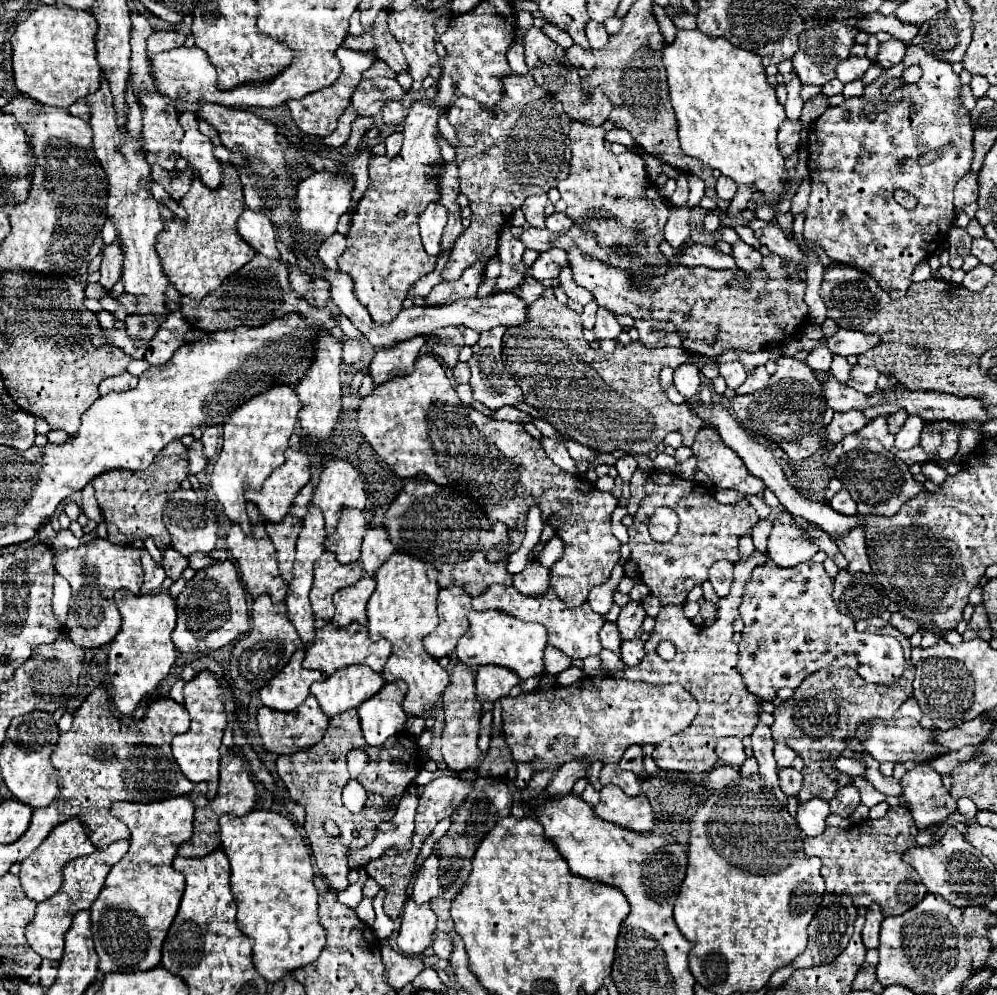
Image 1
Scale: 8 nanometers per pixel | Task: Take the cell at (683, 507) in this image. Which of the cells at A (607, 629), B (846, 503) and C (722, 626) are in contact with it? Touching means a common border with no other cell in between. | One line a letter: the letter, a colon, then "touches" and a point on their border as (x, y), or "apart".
A: apart
B: apart
C: touches (672, 605)

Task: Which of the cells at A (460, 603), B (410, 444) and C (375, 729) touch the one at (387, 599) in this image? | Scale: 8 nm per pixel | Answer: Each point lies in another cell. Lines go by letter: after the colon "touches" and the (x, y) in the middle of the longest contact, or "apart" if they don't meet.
A: touches (433, 629)
B: apart
C: touches (404, 696)

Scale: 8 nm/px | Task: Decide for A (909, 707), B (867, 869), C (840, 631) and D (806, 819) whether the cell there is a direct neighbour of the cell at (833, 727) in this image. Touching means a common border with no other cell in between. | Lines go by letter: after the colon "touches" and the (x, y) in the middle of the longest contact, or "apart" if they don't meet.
A: touches (901, 704)
B: apart
C: touches (855, 670)
D: touches (814, 798)

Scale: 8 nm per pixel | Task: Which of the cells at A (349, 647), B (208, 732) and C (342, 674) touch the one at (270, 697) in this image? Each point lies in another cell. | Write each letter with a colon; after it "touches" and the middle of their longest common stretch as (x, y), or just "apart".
A: touches (310, 668)
B: apart
C: touches (316, 681)

